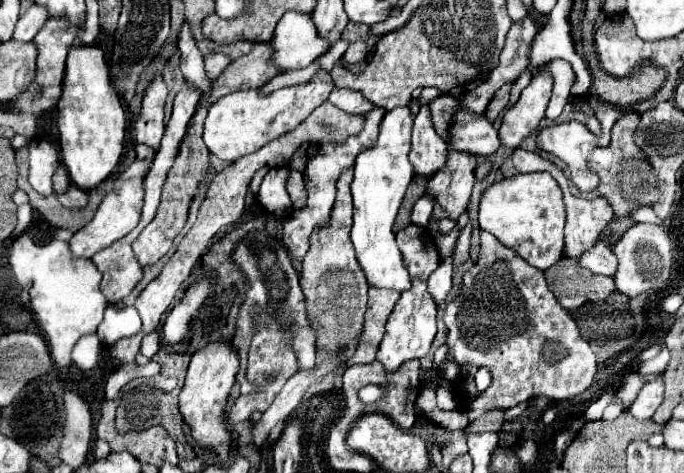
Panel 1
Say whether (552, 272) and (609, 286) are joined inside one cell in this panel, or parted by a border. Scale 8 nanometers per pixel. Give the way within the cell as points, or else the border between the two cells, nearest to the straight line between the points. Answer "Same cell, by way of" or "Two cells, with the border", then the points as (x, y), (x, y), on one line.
Same cell, by way of (581, 286)

